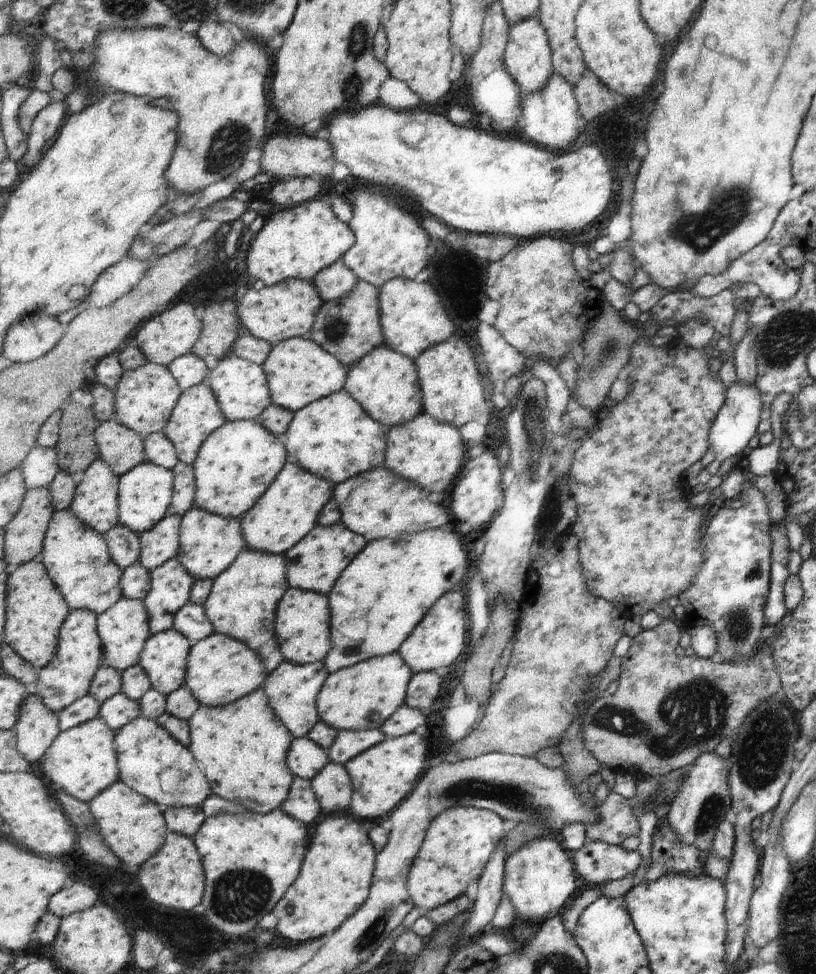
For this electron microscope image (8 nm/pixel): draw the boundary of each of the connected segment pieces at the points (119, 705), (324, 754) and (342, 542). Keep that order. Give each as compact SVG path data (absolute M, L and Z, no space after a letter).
M121 692L101 703L99 717L107 721L112 729L121 730L131 721L142 716L141 704L137 700L131 700L127 694Z
M294 737L288 765L295 777L313 780L331 762L329 752L307 737Z
M344 523L330 527L318 525L305 539L284 554L287 560L287 576L290 578L290 586L328 595L334 590L343 571L358 554L367 548L368 544L366 536L353 532Z

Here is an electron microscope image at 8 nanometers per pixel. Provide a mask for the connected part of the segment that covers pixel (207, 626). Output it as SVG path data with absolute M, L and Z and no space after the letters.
M187 603L181 611L175 615L174 628L187 636L194 643L201 642L214 635L217 630L211 624L204 605Z

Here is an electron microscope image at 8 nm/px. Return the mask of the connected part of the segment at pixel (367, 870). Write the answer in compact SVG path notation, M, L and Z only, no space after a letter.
M333 814L333 817L319 823L314 830L311 848L307 850L307 858L302 864L295 886L289 888L287 896L275 908L275 916L279 918L276 928L278 935L291 938L293 942L309 942L337 931L370 898L377 858L378 853L368 835L367 827L360 824L359 820L351 818L351 815Z

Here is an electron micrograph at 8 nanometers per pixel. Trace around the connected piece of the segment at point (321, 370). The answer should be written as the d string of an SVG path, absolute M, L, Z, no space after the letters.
M307 336L276 343L262 366L266 369L274 404L293 412L342 391L346 388L347 377L350 375L346 365L338 357Z

